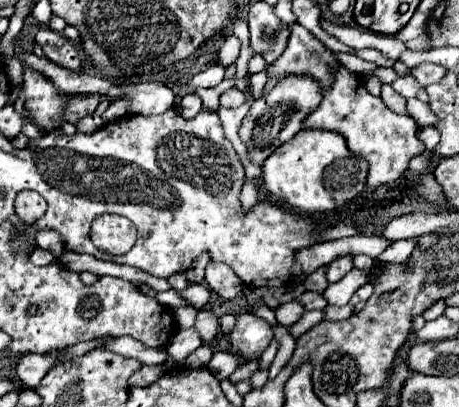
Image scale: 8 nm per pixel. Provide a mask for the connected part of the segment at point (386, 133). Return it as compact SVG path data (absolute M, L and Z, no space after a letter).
M338 66L338 70L334 72L334 80L332 84L326 88L322 86L320 80L316 80L318 86L320 86L320 92L322 92L322 102L318 104L316 110L312 110L304 120L302 120L302 130L332 130L332 132L338 132L344 140L346 140L346 146L348 150L366 160L368 162L368 186L380 186L380 184L388 184L388 182L394 182L406 168L408 168L408 162L412 156L416 154L422 154L424 152L424 144L420 140L416 140L416 130L418 130L418 124L410 118L410 116L404 116L404 114L396 114L392 112L390 108L386 108L386 104L382 102L382 98L378 96L372 96L366 88L364 88L364 82L358 74L350 72L348 68L344 66Z

